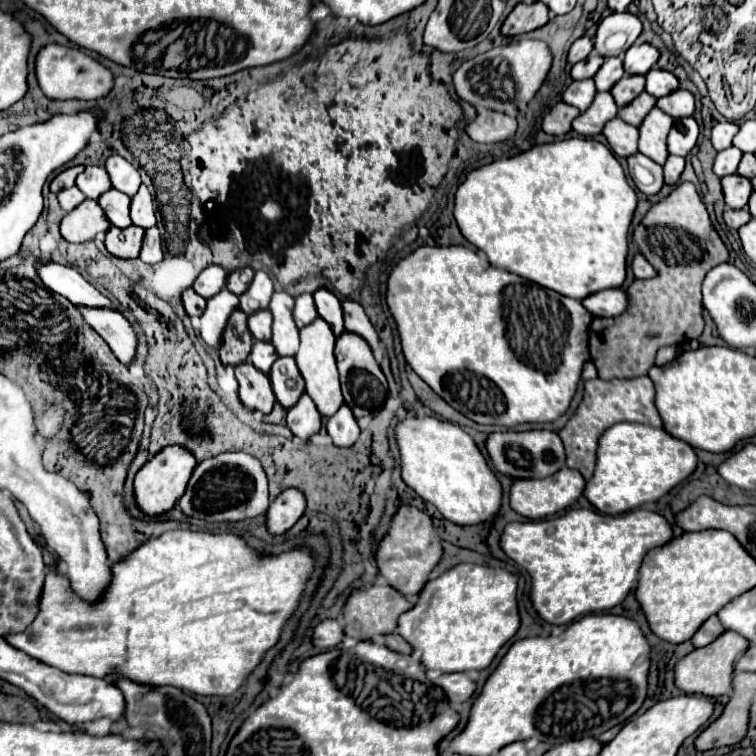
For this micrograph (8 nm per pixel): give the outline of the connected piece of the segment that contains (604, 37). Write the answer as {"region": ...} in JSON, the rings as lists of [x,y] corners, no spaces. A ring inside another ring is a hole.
{"region":[[[614,12],[598,24],[594,38],[594,48],[600,56],[620,56],[624,54],[640,36],[642,22],[630,12]]]}

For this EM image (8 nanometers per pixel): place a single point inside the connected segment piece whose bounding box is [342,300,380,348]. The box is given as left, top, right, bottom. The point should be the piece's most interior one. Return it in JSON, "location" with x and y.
{"location":[356,320]}

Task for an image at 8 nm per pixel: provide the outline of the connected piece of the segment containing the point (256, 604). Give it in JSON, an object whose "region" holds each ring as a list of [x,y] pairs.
{"region":[[[170,530],[170,532],[164,532],[158,538],[152,538],[152,540],[144,542],[142,546],[132,550],[126,558],[112,564],[110,570],[112,570],[112,578],[110,578],[108,588],[104,590],[106,594],[102,594],[94,602],[86,602],[78,594],[74,594],[70,578],[66,574],[48,572],[46,580],[44,580],[42,594],[40,594],[38,614],[32,620],[32,624],[24,632],[6,634],[6,636],[2,634],[2,638],[10,646],[22,650],[24,654],[28,654],[28,656],[32,656],[32,658],[36,658],[36,660],[40,660],[48,666],[54,666],[62,672],[68,672],[68,674],[84,674],[84,676],[104,678],[106,682],[112,682],[112,684],[116,682],[116,678],[128,678],[136,684],[174,686],[174,688],[188,690],[188,692],[200,694],[200,696],[230,696],[256,670],[256,666],[264,658],[266,650],[270,650],[274,644],[278,644],[278,640],[282,636],[282,628],[286,626],[286,622],[290,620],[290,616],[298,608],[298,602],[300,602],[300,598],[306,590],[306,582],[314,572],[314,556],[312,556],[312,550],[308,546],[298,546],[298,548],[292,548],[292,550],[282,552],[278,556],[276,554],[258,554],[252,546],[246,544],[246,540],[242,536],[232,534],[232,532],[210,534],[210,532],[196,532],[196,530]]]}

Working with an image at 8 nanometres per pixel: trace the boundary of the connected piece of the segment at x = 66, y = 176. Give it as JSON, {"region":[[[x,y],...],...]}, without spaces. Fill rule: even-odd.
{"region":[[[72,166],[72,168],[62,170],[62,172],[52,180],[50,190],[56,194],[56,192],[60,192],[60,190],[64,190],[64,188],[74,186],[74,180],[76,180],[76,176],[78,176],[82,170],[84,170],[84,166]]]}

